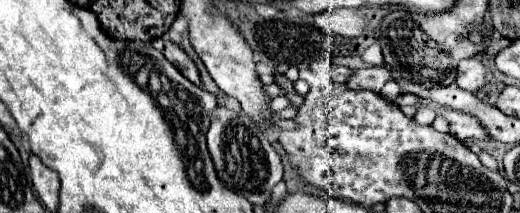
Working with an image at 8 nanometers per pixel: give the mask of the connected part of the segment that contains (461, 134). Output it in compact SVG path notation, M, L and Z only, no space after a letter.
M440 110L444 116L448 116L450 120L450 134L456 136L458 140L484 140L488 142L490 136L486 132L486 128L482 126L482 122L472 116L472 114L462 114L462 112L448 112L448 110Z

